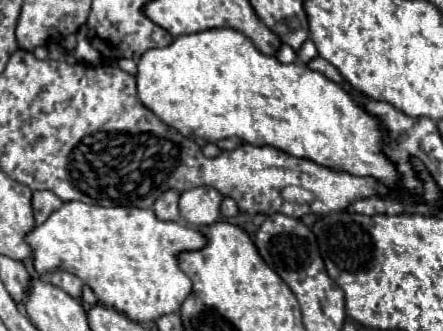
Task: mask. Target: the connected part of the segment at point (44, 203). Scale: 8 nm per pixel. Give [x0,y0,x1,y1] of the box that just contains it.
[33,190,63,224]

